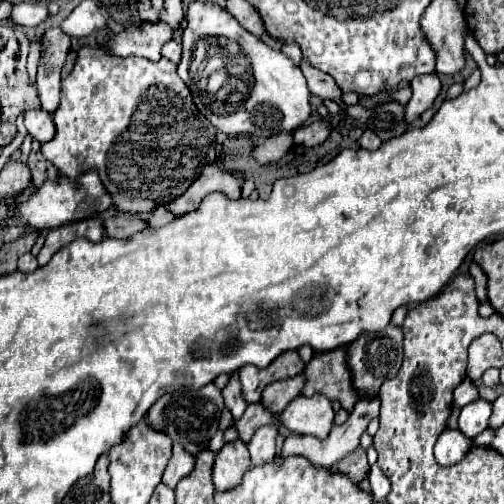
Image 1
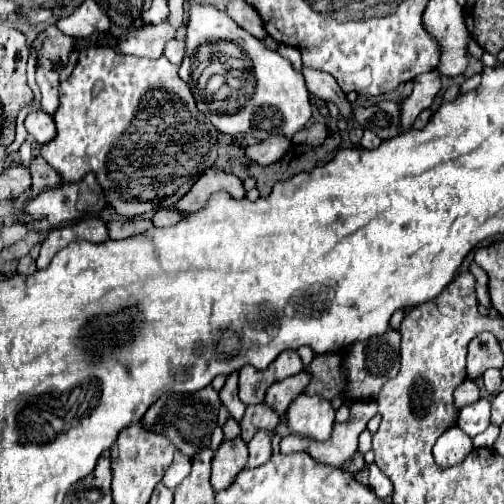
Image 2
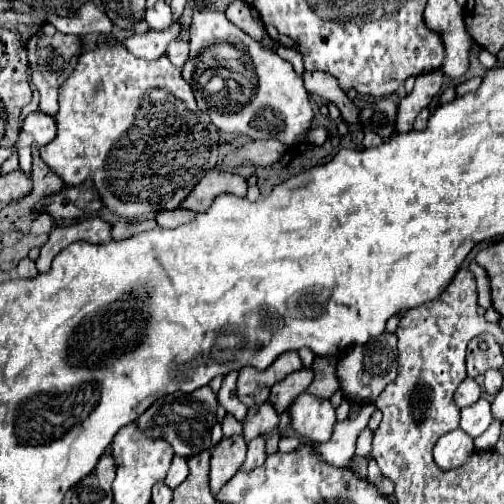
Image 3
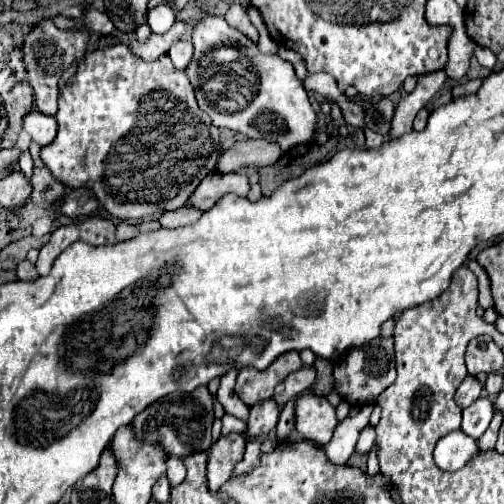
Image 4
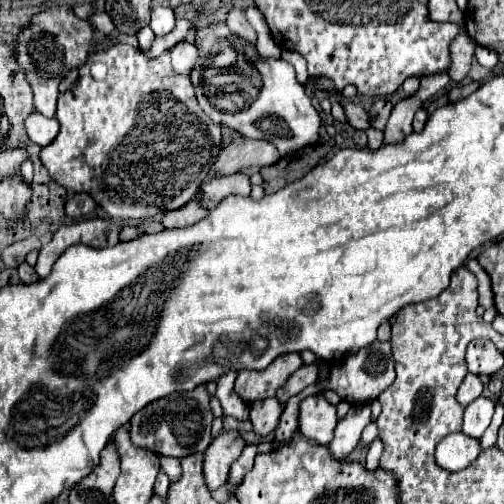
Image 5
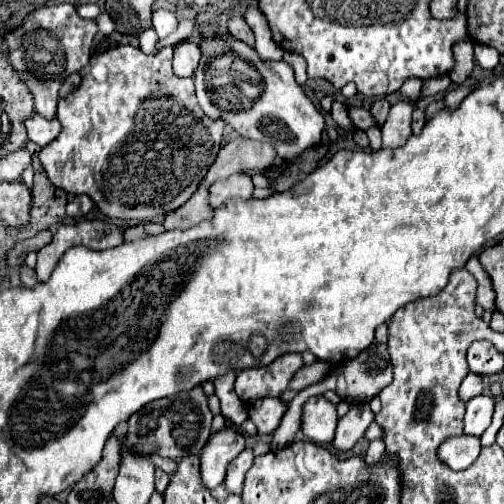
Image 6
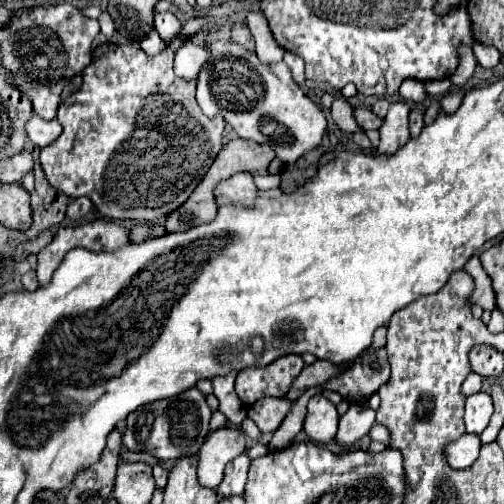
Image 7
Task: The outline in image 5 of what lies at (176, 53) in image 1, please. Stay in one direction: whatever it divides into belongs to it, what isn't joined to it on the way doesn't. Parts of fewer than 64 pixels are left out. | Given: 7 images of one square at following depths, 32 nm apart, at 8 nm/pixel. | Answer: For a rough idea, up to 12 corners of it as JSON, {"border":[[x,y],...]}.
{"border":[[184,40],[172,52],[172,66],[188,76],[198,58],[196,46]]}

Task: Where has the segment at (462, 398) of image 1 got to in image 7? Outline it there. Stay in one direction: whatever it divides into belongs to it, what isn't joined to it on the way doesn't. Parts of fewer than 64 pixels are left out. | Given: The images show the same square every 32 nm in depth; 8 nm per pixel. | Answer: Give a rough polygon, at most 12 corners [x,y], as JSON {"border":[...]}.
{"border":[[472,372],[462,384],[462,394],[472,396],[482,388],[482,378]]}

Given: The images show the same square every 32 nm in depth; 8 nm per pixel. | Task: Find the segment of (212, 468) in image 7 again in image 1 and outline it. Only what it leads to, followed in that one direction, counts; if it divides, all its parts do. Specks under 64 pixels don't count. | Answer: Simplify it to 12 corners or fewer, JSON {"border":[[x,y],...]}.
{"border":[[242,440],[224,444],[214,462],[216,492],[240,484],[250,468]]}

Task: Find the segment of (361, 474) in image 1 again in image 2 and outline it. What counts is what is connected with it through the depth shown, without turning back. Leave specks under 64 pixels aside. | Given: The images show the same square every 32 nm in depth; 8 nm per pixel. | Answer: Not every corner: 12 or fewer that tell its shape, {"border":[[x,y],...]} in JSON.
{"border":[[356,452],[348,464],[340,466],[354,478],[366,468],[364,454]]}

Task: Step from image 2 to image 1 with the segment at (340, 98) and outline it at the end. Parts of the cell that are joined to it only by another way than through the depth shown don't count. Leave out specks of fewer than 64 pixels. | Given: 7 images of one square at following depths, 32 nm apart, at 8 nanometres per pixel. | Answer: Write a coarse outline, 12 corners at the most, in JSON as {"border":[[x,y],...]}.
{"border":[[304,58],[302,74],[314,96],[342,102],[342,90],[334,78],[316,70]]}

